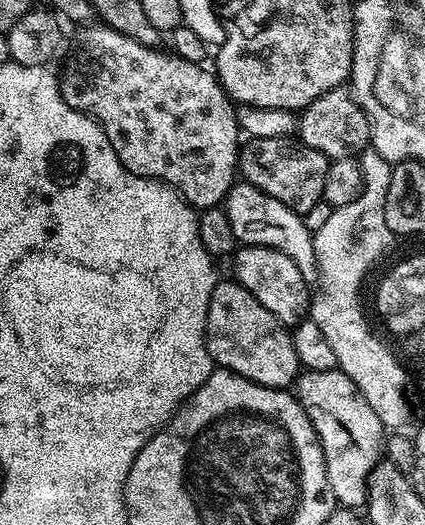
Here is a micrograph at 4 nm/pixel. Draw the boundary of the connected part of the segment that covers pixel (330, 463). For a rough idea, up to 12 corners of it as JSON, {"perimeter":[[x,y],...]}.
{"perimeter":[[337,368],[295,395],[342,508],[365,508],[383,425]]}

